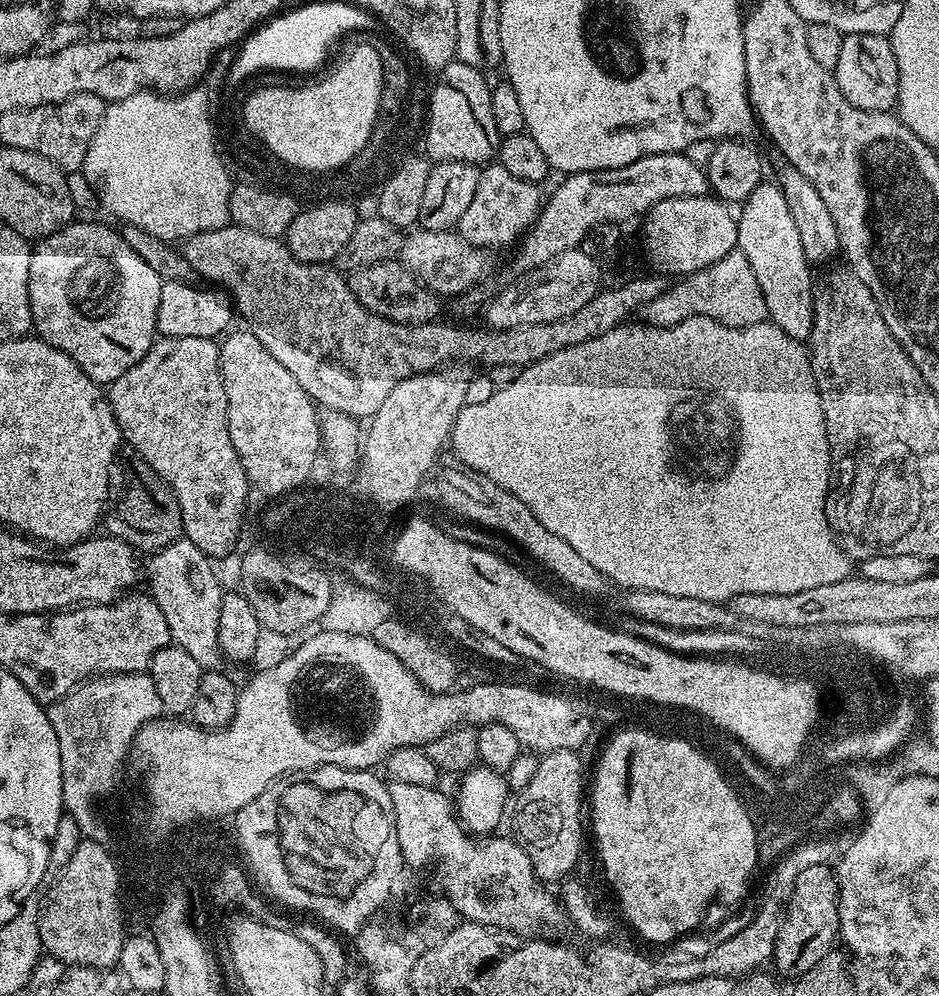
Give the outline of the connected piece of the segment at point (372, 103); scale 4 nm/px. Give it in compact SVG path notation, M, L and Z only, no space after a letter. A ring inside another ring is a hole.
M371 43L360 44L340 65L333 76L320 80L317 84L304 84L297 92L256 92L244 104L244 124L262 142L265 149L275 146L276 152L287 159L303 164L330 166L339 160L348 160L356 147L364 144L364 136L375 132L381 119L380 99L386 93L382 58Z

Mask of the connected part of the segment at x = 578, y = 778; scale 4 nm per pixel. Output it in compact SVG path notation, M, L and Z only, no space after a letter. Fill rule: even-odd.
M558 750L539 757L540 765L535 771L534 778L525 789L518 793L520 805L516 808L516 833L514 839L517 844L526 850L526 858L534 866L534 874L539 880L551 882L551 880L563 881L571 877L580 860L580 843L584 840L584 828L586 832L586 820L580 817L580 811L586 808L586 780L584 784L584 764L580 761L579 751L567 752Z

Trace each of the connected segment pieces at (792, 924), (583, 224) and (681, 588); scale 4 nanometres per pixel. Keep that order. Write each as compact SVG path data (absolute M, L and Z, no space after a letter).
M828 864L809 866L802 870L787 904L784 905L782 926L778 930L778 942L772 955L777 968L775 971L781 977L784 975L795 978L806 974L806 970L812 969L826 953L833 951L840 934L839 902L840 887L836 873Z
M659 152L653 156L643 156L626 166L617 168L603 168L597 172L574 172L563 177L564 180L552 193L547 193L540 209L540 215L536 217L536 223L532 225L527 236L519 245L520 250L512 260L512 276L521 277L524 273L534 271L535 268L545 266L552 259L572 249L579 249L582 238L594 226L599 224L620 224L624 220L632 220L643 217L651 208L658 206L666 198L694 198L695 196L707 196L708 173L703 168L694 166L690 158L686 158L683 152Z
M708 317L687 318L684 322L672 328L656 328L653 325L643 322L625 322L618 328L610 329L606 334L594 338L590 342L582 342L578 346L570 346L566 350L558 350L558 354L550 354L538 362L529 364L527 368L517 371L516 375L509 379L508 383L499 385L495 389L493 396L488 396L485 400L480 400L477 404L468 402L456 416L450 435L450 448L456 451L456 456L461 465L478 473L480 476L489 476L502 490L510 490L514 498L522 498L526 506L546 526L546 530L551 530L558 534L558 538L564 539L569 546L574 546L594 570L603 574L605 581L621 584L624 590L633 588L645 588L646 590L662 590L662 594L682 594L685 598L702 598L703 600L715 600L717 602L727 602L738 594L798 594L798 590L814 590L814 586L826 586L826 582L842 582L850 575L848 568L849 553L842 547L841 541L834 535L831 526L828 524L828 516L824 512L824 499L828 497L828 485L832 474L832 455L828 445L828 435L826 434L826 422L822 418L822 402L814 382L812 373L812 362L810 353L803 343L794 338L790 338L778 326L770 322L763 322L758 325L746 326L745 328L731 328L730 326L719 324Z

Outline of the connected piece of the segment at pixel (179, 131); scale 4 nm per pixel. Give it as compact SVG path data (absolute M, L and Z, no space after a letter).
M145 90L130 94L130 98L111 101L104 109L102 126L98 126L98 134L94 134L94 142L90 142L90 150L86 150L86 158L82 169L86 181L90 182L94 194L97 195L99 207L103 211L108 211L110 215L117 216L120 222L132 224L146 234L154 234L159 240L169 242L182 242L187 236L193 236L206 230L223 228L225 224L229 223L228 203L230 202L230 190L234 181L229 175L229 165L224 160L218 162L212 157L212 136L206 124L211 122L213 117L208 111L210 111L210 105L204 90L189 90L179 94L161 94Z

